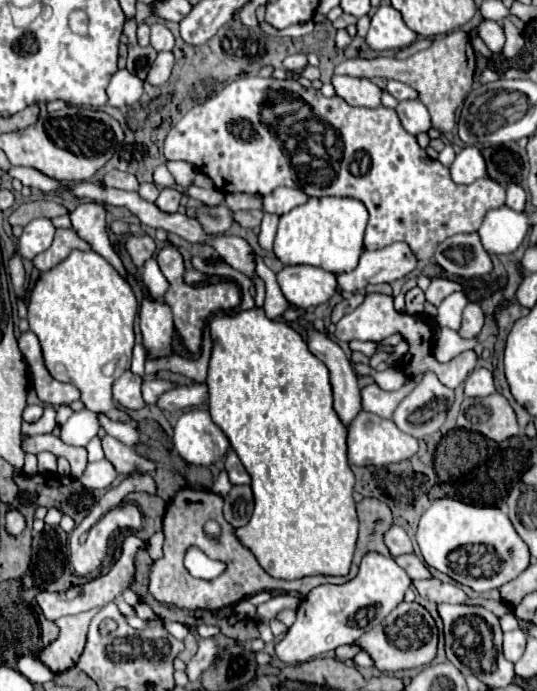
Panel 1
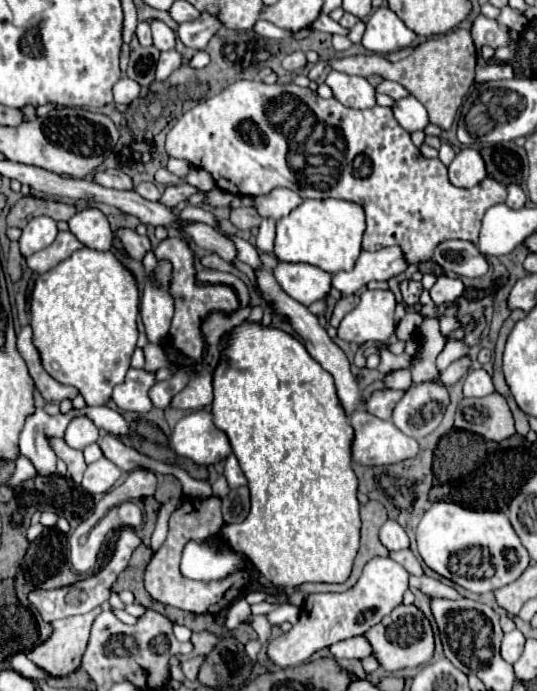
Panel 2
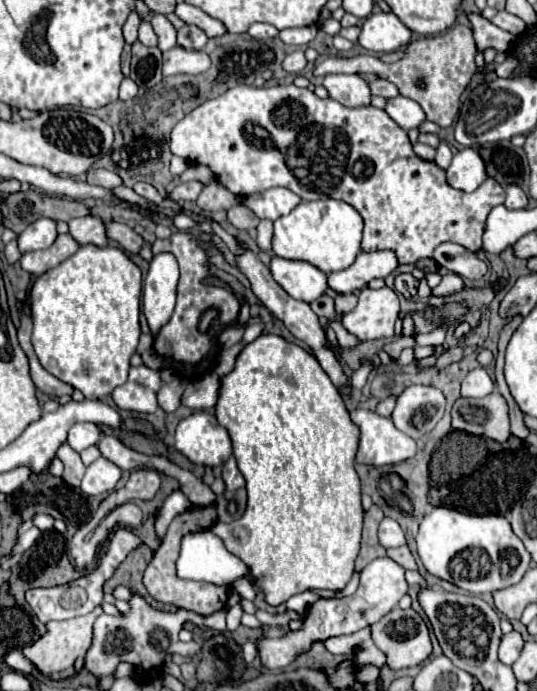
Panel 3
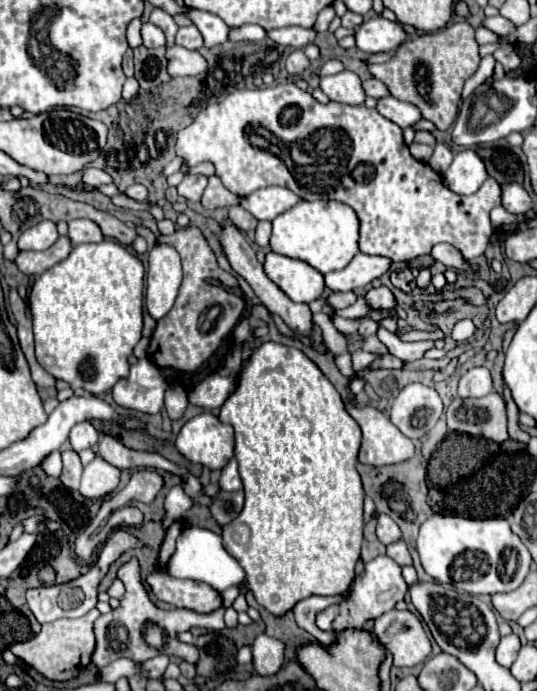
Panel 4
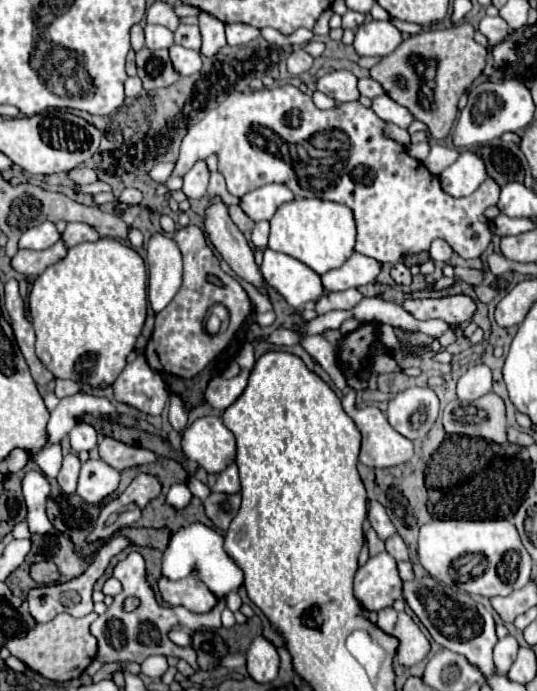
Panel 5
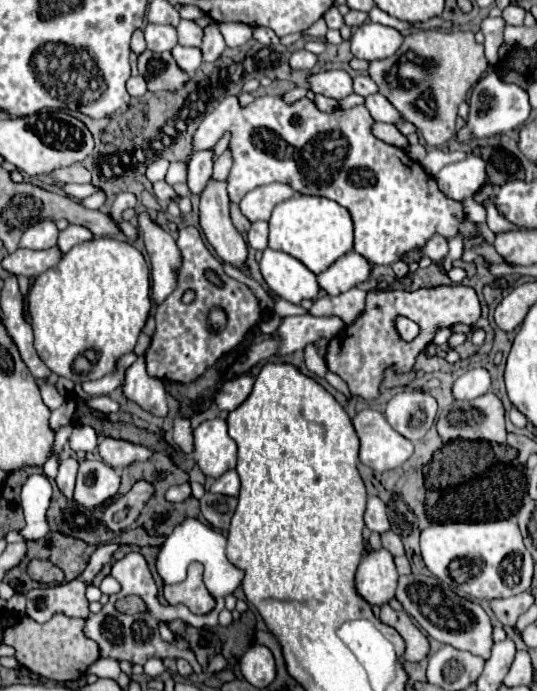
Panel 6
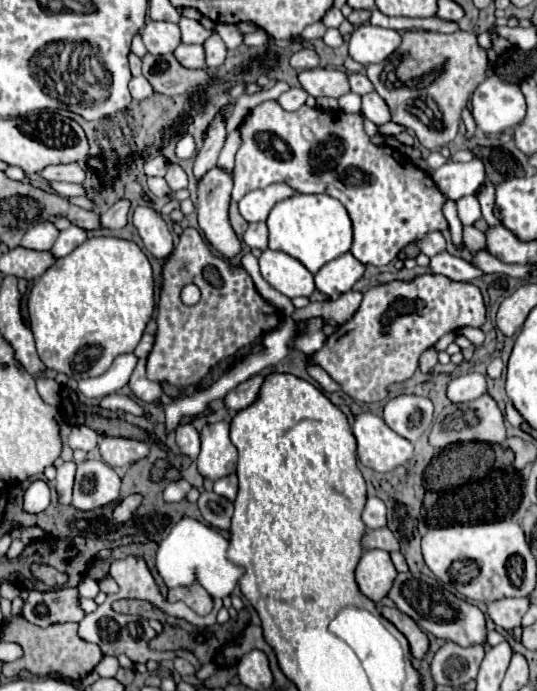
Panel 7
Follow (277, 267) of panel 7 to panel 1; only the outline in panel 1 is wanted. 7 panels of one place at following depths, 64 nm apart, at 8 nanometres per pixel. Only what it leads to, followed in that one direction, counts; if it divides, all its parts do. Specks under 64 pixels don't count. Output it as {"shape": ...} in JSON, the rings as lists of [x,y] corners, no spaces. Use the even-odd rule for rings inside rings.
{"shape":[[[286,266],[278,272],[286,300],[298,308],[320,306],[336,292],[336,276],[316,266]]]}

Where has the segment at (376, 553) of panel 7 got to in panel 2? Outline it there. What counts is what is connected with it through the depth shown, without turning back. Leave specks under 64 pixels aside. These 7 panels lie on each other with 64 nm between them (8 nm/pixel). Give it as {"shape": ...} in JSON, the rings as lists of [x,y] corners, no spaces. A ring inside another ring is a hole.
{"shape":[[[376,556],[366,562],[362,576],[346,592],[310,594],[304,600],[300,618],[292,626],[292,630],[276,640],[270,640],[268,656],[282,668],[298,666],[322,648],[330,648],[340,640],[364,634],[368,628],[378,624],[402,602],[406,590],[408,590],[408,572],[404,572],[404,568],[400,568],[400,564],[396,564],[392,558]]]}

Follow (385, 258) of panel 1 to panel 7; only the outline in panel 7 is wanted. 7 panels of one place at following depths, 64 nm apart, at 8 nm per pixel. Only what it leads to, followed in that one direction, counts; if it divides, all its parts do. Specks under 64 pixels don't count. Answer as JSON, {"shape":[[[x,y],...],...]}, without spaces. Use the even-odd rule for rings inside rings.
{"shape":[[[346,252],[320,268],[320,272],[314,276],[316,288],[328,298],[338,298],[364,276],[364,270],[366,266],[356,260],[350,252]]]}

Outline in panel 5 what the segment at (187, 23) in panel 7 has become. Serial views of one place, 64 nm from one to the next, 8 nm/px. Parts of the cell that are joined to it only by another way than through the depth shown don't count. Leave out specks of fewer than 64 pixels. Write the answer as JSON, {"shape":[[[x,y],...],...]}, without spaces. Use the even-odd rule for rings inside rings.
{"shape":[[[180,24],[178,30],[174,32],[174,42],[180,44],[180,46],[184,46],[184,48],[200,50],[200,32],[198,32],[198,26]]]}

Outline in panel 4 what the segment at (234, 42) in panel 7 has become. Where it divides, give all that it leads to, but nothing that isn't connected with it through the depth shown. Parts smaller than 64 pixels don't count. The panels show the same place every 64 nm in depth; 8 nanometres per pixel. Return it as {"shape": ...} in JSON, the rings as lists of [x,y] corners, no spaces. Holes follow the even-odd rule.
{"shape":[[[246,24],[242,28],[236,28],[236,30],[230,30],[230,40],[248,40],[248,42],[256,42],[256,40],[262,40],[266,38],[268,30],[258,26],[258,24]]]}

